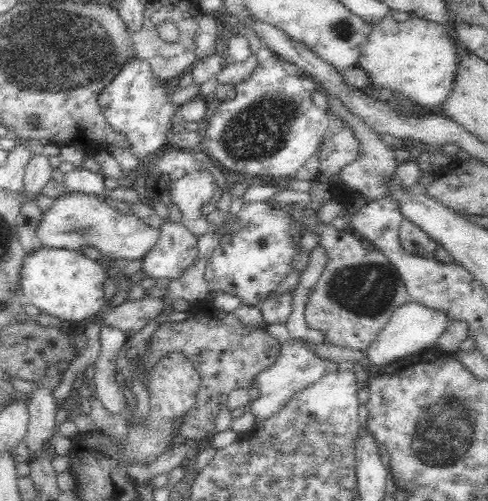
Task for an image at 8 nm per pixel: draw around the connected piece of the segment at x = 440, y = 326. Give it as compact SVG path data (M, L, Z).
M408 302L394 312L388 326L376 336L374 342L363 352L368 363L378 369L383 366L398 362L399 360L418 355L432 348L436 340L449 326L447 317L442 312L429 310L429 308L416 302Z

